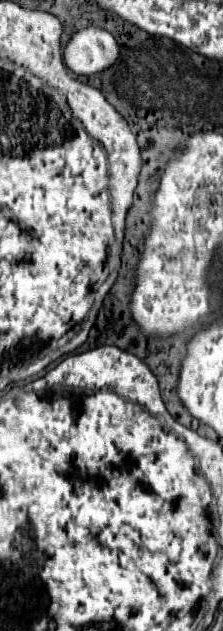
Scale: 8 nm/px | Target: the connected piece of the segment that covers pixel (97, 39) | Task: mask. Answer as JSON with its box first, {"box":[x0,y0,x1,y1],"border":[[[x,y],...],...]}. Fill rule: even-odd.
{"box":[63,28,119,74],"border":[[[81,28],[77,30],[63,52],[65,64],[75,74],[97,74],[109,68],[119,56],[119,46],[115,38],[103,28]]]}

